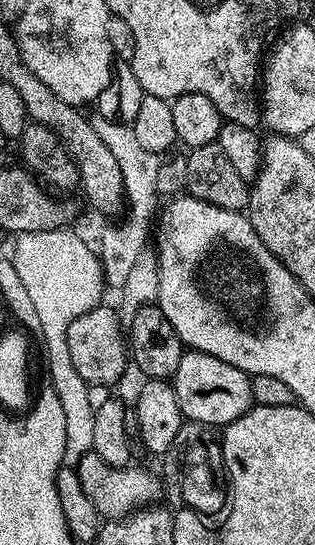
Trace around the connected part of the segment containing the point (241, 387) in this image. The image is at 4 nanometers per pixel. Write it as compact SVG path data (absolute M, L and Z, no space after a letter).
M187 350L176 373L172 376L172 386L183 420L207 423L210 427L225 428L227 423L236 421L252 406L252 379L246 372L228 365L211 355Z

